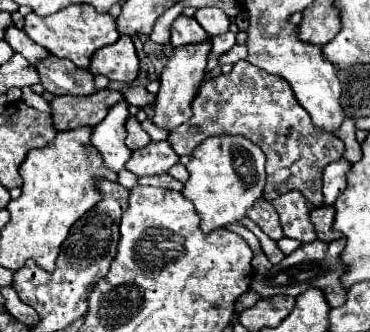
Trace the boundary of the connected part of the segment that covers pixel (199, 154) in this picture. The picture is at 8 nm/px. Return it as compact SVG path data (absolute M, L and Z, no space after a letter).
M209 136L205 138L191 154L191 162L187 164L189 180L185 182L183 196L193 202L197 214L201 216L201 230L213 232L217 228L223 228L225 224L239 222L239 218L245 216L245 212L255 204L255 200L261 198L263 186L265 186L265 154L257 144L251 140L245 140L243 136Z

